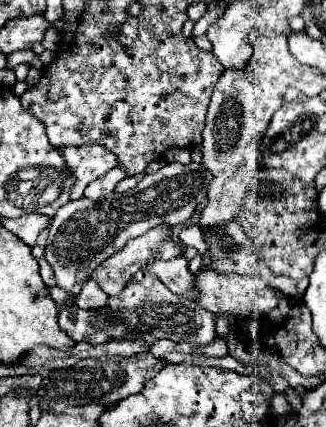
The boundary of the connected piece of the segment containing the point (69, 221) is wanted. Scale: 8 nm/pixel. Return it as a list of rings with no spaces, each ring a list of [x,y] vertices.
[[[167,163],[157,173],[145,175],[145,179],[125,191],[109,193],[101,199],[77,199],[63,205],[49,225],[49,237],[45,245],[45,261],[53,267],[57,285],[77,297],[83,283],[93,271],[113,253],[117,253],[133,237],[157,225],[183,225],[195,209],[205,201],[211,183],[211,173],[197,163],[181,165]]]

